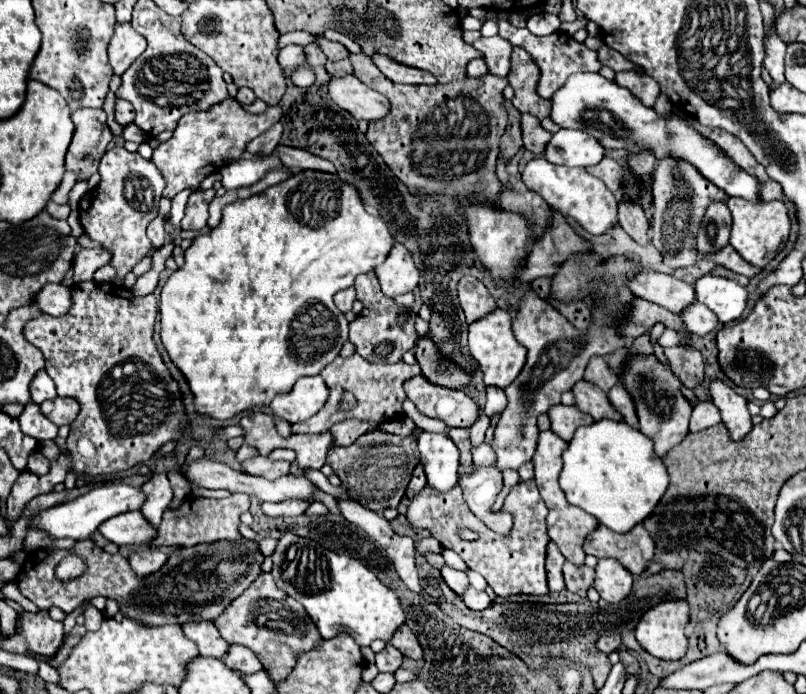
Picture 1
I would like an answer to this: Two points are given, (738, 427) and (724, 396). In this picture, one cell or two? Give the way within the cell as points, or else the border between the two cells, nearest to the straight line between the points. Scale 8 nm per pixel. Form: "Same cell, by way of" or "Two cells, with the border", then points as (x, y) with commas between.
Same cell, by way of (729, 406)

